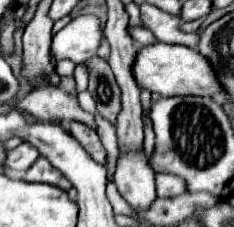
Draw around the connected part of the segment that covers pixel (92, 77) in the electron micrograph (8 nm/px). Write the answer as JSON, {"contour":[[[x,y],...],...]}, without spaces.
{"contour":[[[95,55],[85,61],[85,67],[89,73],[89,93],[97,103],[97,111],[105,119],[115,123],[121,111],[121,89],[113,77],[109,63],[99,55]]]}

